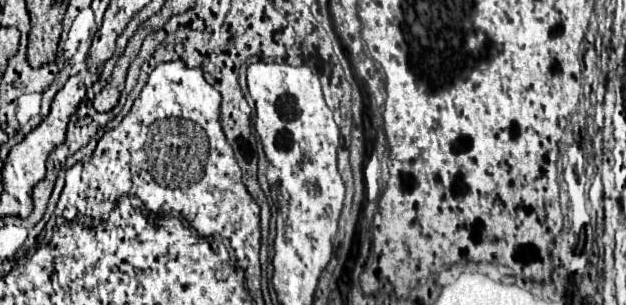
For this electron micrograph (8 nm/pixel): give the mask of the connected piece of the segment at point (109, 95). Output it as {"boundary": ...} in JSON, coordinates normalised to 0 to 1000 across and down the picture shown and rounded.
{"boundary":[[[187,203],[184,230],[181,230],[181,256],[177,269],[161,295],[161,308],[152,321],[149,348],[155,367],[177,367],[184,348],[187,348],[187,328],[190,328],[190,308],[200,282],[200,249],[203,249],[203,223],[206,223],[209,203]]]}

